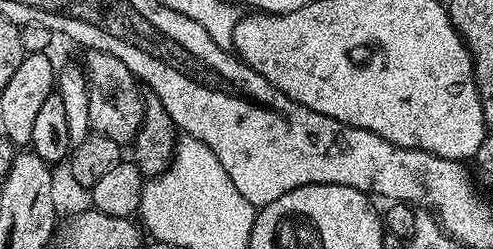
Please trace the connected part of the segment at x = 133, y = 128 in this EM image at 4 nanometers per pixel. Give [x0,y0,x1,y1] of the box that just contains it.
[84,50,146,144]

